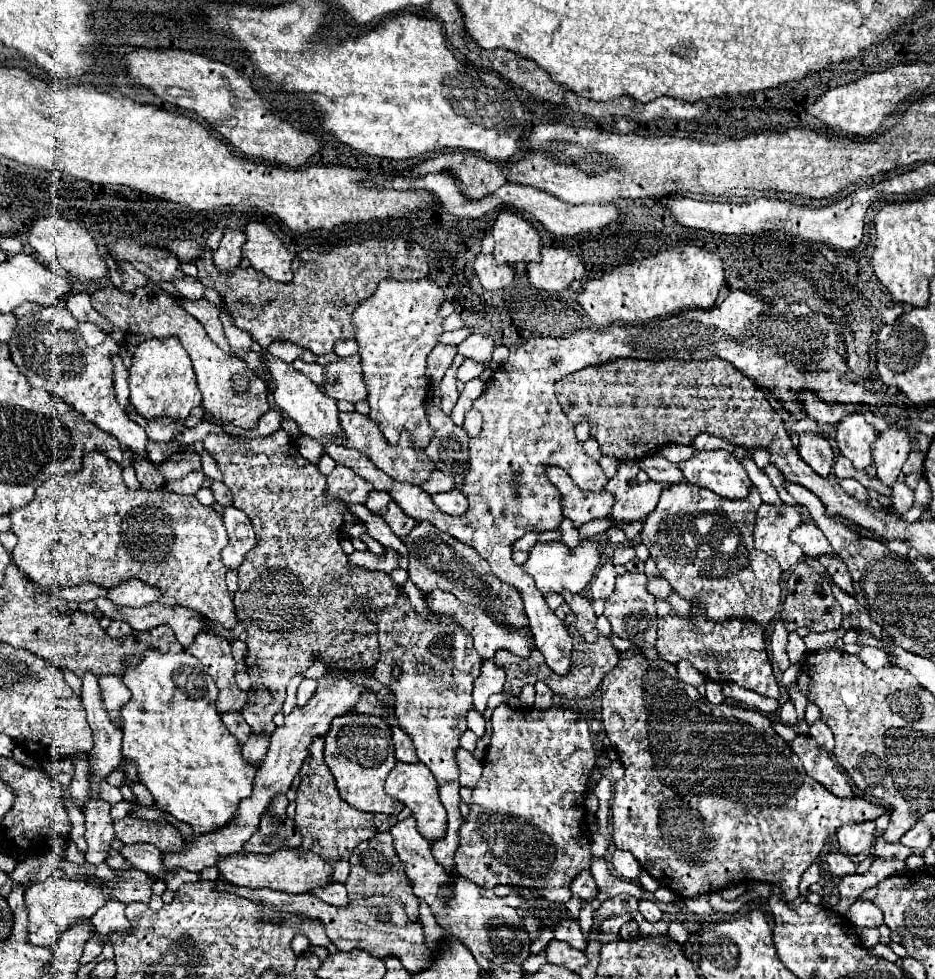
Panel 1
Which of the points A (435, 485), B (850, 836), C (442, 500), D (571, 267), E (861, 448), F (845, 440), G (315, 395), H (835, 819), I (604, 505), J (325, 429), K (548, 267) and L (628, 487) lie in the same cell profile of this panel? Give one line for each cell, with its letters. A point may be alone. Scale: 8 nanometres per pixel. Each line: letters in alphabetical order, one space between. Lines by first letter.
A
B
C
D K
E F
G J
H
I
L

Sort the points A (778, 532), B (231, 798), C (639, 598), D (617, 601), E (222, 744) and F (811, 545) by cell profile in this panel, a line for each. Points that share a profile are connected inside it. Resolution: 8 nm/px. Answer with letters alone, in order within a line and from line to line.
A
B E
C D
F

